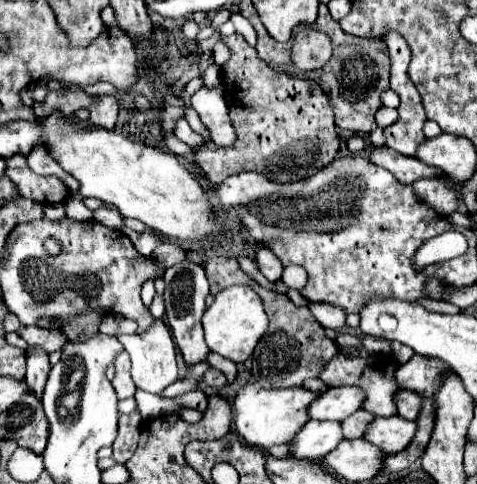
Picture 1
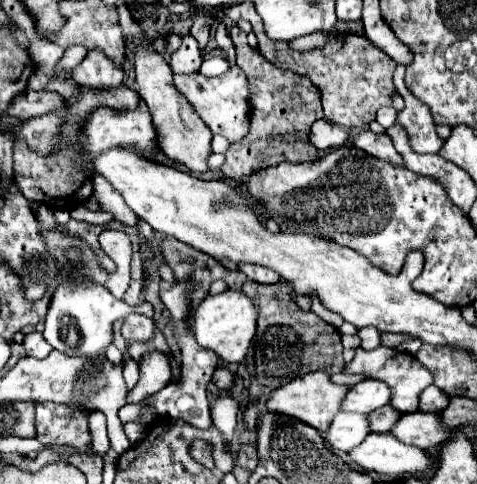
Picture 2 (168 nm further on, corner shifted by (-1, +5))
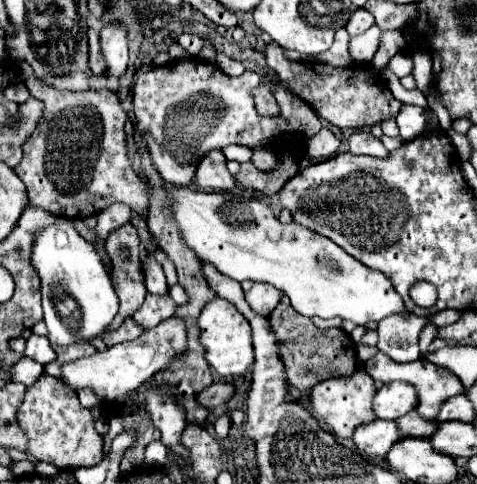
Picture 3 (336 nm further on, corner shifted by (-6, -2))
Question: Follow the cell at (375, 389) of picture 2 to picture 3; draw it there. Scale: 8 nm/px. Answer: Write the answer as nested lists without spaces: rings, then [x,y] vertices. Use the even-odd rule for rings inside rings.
[[[396,381],[396,383],[384,385],[376,393],[372,401],[372,409],[378,419],[398,419],[408,411],[412,411],[416,403],[418,399],[416,399],[414,387],[404,381]]]

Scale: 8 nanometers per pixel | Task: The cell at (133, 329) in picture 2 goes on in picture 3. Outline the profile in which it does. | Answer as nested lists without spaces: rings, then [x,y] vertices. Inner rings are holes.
[[[166,319],[152,329],[146,329],[138,339],[118,343],[104,353],[94,353],[82,359],[66,361],[60,367],[60,381],[70,387],[74,393],[80,389],[92,389],[100,403],[116,401],[130,391],[136,391],[142,383],[146,383],[156,371],[166,369],[170,359],[186,349],[186,327],[180,319]]]

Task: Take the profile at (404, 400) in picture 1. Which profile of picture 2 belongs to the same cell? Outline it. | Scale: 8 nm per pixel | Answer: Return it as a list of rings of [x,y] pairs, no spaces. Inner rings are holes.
[[[437,386],[425,388],[423,396],[421,396],[421,404],[419,410],[423,412],[441,412],[443,408],[447,408],[449,404],[449,394]]]

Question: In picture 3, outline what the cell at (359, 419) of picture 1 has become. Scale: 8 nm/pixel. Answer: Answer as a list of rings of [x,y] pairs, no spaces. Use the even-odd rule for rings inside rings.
[[[410,411],[408,415],[400,417],[396,421],[396,425],[400,427],[400,433],[406,435],[406,437],[428,437],[436,429],[436,423],[434,421],[422,419],[416,411]]]

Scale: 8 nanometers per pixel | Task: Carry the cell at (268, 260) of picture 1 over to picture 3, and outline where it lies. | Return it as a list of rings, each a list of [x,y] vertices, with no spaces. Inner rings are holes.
[[[254,283],[250,291],[246,291],[246,301],[248,305],[258,313],[268,317],[270,311],[278,305],[282,297],[282,291],[276,291],[276,287],[266,285],[266,283]]]

